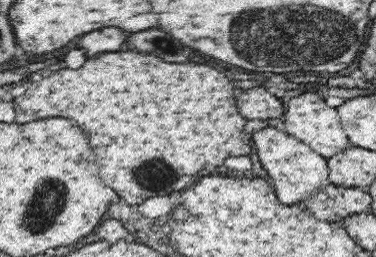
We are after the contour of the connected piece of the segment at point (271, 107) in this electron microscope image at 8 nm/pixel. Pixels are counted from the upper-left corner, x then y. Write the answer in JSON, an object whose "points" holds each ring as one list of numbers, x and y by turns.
{"points":[[254,87,244,91,238,97,238,109,246,119,259,119,262,121,282,118,284,107,282,101,276,98,264,87]]}

